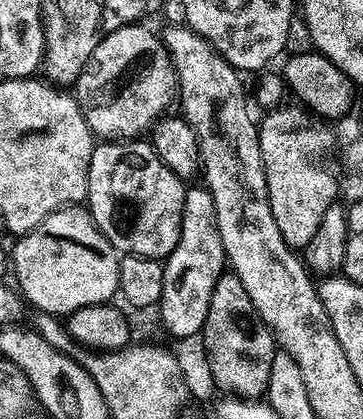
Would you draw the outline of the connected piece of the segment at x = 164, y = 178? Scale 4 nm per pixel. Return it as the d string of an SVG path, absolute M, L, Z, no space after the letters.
M127 139L121 143L98 143L92 151L88 167L88 187L85 204L98 229L114 244L119 254L132 257L165 259L176 247L182 230L182 212L187 186L160 159L153 144L142 139Z

